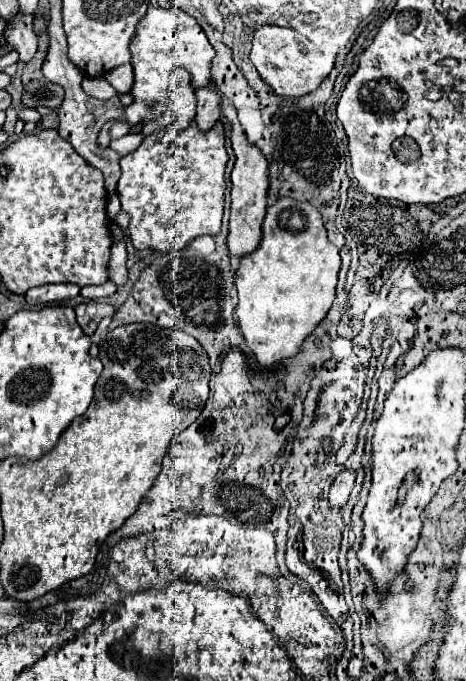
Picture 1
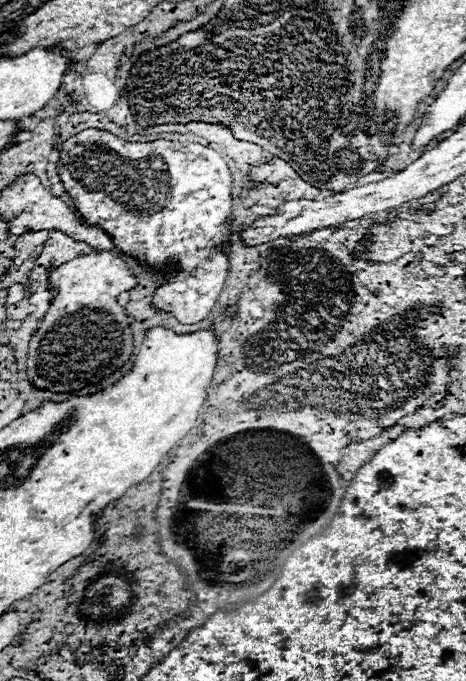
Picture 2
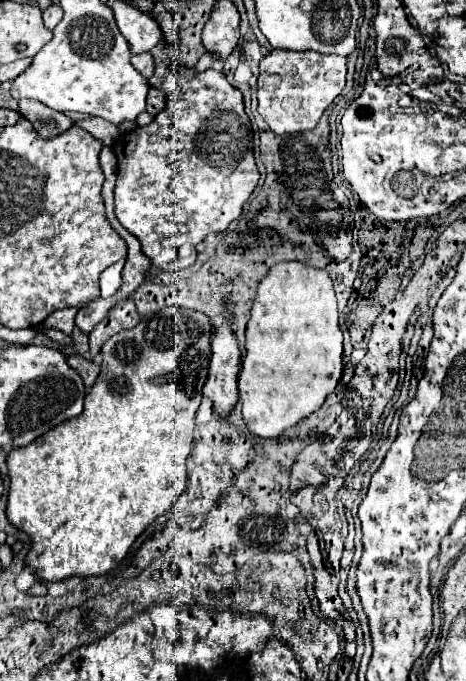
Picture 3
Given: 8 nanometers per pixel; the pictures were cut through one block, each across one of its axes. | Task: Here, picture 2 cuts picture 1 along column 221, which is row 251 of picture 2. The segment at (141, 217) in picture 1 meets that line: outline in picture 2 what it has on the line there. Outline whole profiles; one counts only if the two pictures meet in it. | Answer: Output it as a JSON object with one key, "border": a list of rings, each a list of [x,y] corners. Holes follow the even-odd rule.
{"border":[[[90,128],[62,144],[56,170],[80,216],[104,228],[124,254],[134,256],[140,264],[154,270],[166,270],[178,264],[178,272],[154,292],[152,304],[156,308],[170,312],[180,324],[196,324],[210,316],[228,278],[230,258],[224,246],[232,234],[232,176],[216,150],[196,142],[128,142],[106,130]]]}

